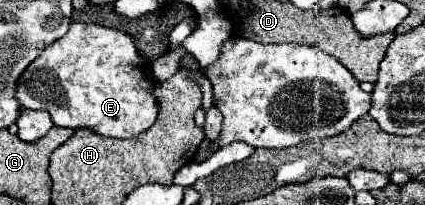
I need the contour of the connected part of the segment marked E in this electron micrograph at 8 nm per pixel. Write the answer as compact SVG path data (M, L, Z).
M70 23L68 33L50 43L36 61L32 61L20 79L16 81L16 101L20 107L26 109L44 109L52 115L54 125L58 127L70 127L80 129L88 127L94 129L100 135L106 137L134 137L142 131L146 131L158 115L156 99L152 95L156 81L150 77L148 65L144 65L144 59L138 55L134 47L134 39L128 33L122 33L118 29L102 27L102 25L86 25L86 23Z

